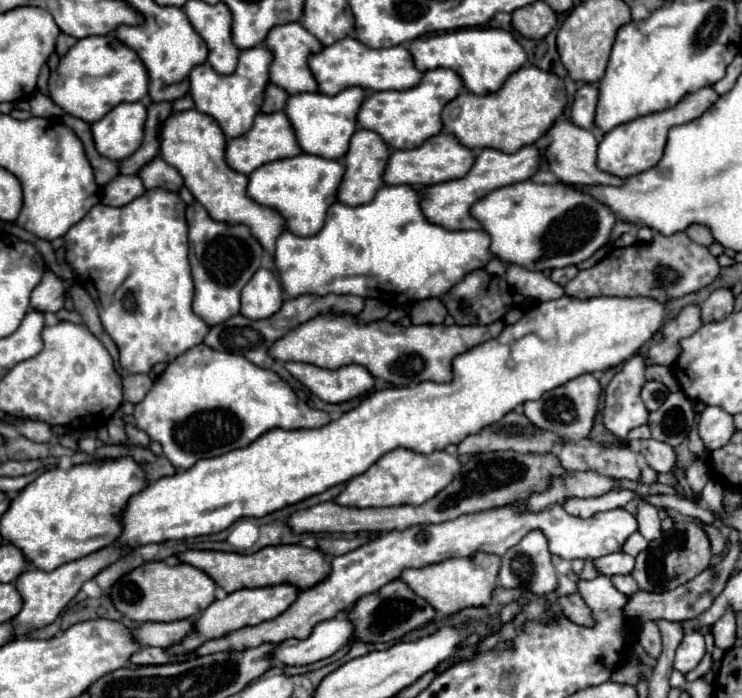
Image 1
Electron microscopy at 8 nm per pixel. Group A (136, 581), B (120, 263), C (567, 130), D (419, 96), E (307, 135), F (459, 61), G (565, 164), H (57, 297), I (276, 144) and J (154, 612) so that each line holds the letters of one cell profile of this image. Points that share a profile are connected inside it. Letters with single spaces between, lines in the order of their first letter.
A J
B
C G
D
E
F
H
I

